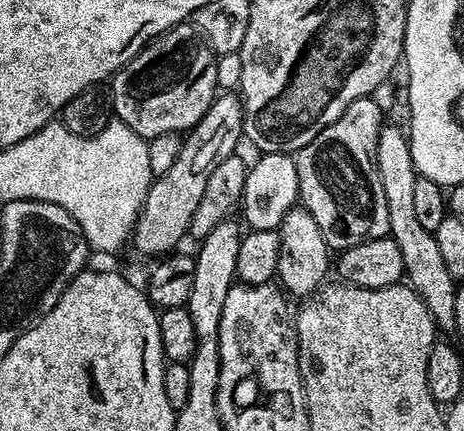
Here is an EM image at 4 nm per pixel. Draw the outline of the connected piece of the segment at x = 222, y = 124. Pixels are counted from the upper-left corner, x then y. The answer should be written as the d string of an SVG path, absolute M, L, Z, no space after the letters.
M234 91L215 96L204 119L185 134L176 163L172 163L164 175L150 182L150 190L134 225L132 249L134 245L136 252L158 259L179 248L180 237L190 231L192 215L204 195L204 187L208 187L212 171L216 171L224 159L235 156L237 149L234 148L243 137L241 96Z

